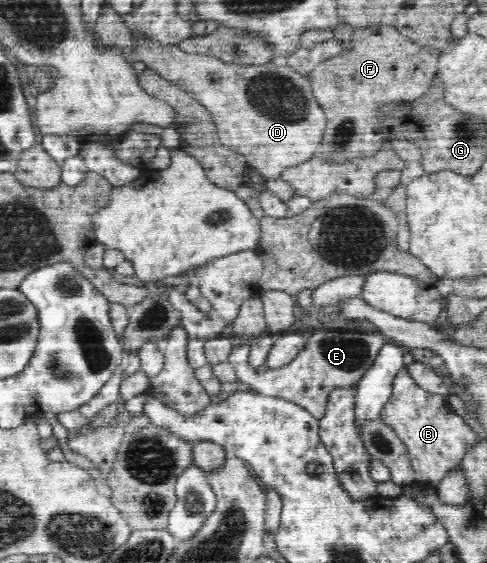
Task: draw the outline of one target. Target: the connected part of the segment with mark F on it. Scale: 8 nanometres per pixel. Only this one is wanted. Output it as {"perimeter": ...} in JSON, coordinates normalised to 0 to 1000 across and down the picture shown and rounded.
{"perimeter":[[[696,37],[684,60],[704,87],[688,103],[659,110],[628,139],[674,213],[653,277],[706,290],[786,263],[780,188],[795,181],[842,179],[873,167],[899,135],[901,89],[844,73],[807,46],[770,43],[725,50]]]}

